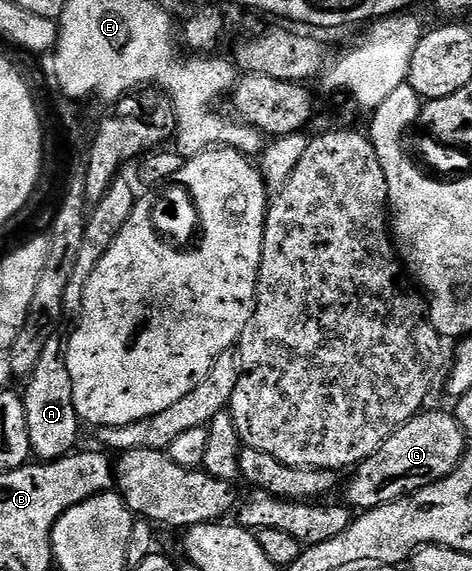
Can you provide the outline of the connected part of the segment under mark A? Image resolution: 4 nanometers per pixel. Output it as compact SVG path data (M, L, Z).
M55 350L44 352L42 358L38 360L38 366L34 366L32 373L27 376L25 384L28 385L22 389L22 395L26 406L26 430L30 430L30 446L32 447L33 457L37 461L47 462L69 455L79 445L76 443L80 440L82 421L74 410L74 394L70 382L70 370L66 366L64 352L60 350L58 352L55 352Z

